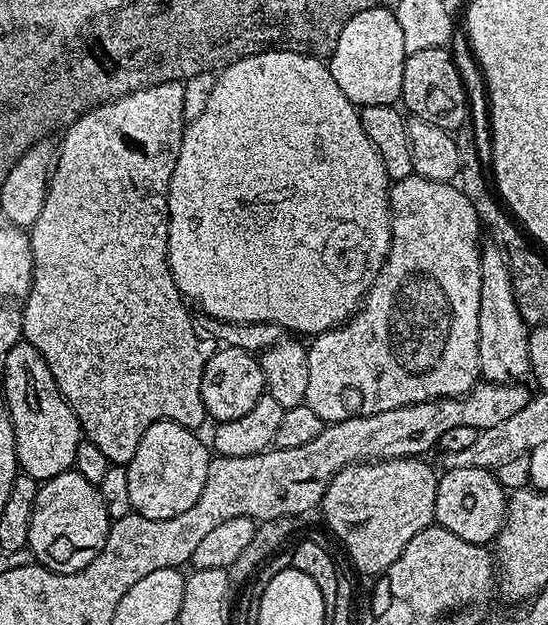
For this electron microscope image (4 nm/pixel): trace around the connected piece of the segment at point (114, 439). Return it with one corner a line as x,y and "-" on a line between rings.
182,81
163,82
153,88
140,88
97,108
90,108
88,112
76,117
73,123
64,129
65,141
62,142
61,148
59,144
59,151
55,156
55,167
45,190
45,205
43,210
39,210
39,218
31,225
29,232
33,255
33,281
29,287
29,295
23,301
21,312
21,334
24,343
39,350
63,398
80,422
84,439
95,442
95,446
99,446
99,450
107,454
110,465
113,466
124,466
131,462
131,458
135,458
139,438
143,438
143,434
155,422
170,420
184,428
197,430
200,429
200,424
206,423
207,420
201,397
203,370
219,344
212,338
201,340
196,326
193,325
193,316
185,309
186,301
175,286
169,269
169,180
173,176
175,162
181,149
181,139
187,127
183,114
184,89

